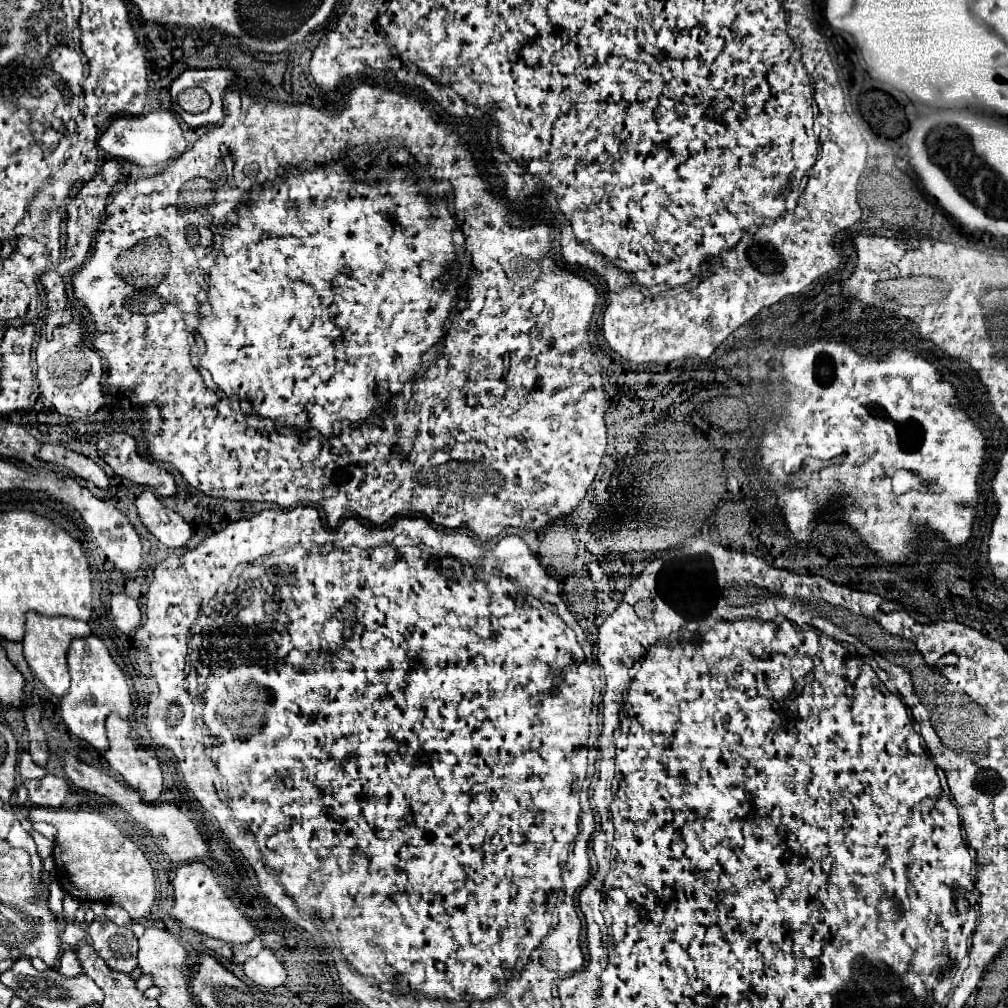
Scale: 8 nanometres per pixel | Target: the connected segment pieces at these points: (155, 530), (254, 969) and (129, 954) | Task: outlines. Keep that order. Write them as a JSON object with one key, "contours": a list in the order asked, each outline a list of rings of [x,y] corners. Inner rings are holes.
{"contours":[[[[143,491],[135,499],[135,507],[141,523],[165,545],[165,547],[183,547],[193,531],[183,517],[171,509],[167,509],[151,491]]],[[[263,949],[257,957],[247,959],[243,971],[255,985],[269,987],[269,989],[281,987],[287,977],[285,967],[277,961],[277,957],[269,949]]],[[[95,917],[89,925],[89,939],[113,971],[131,973],[137,967],[137,937],[129,927],[117,927],[107,917]]]]}

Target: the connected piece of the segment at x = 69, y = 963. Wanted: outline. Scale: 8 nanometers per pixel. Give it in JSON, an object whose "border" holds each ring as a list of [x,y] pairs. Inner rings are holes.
{"border":[[[67,951],[59,961],[59,973],[63,977],[77,977],[83,973],[83,967],[79,965],[79,959],[75,957],[75,951]]]}

